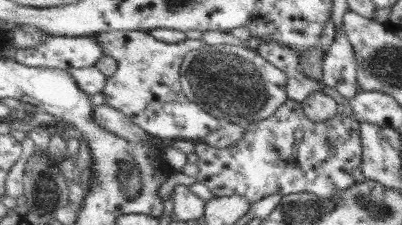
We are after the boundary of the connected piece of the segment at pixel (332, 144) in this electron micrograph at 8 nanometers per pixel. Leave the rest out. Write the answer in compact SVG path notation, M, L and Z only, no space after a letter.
M288 98L268 118L248 123L242 139L230 146L217 149L201 141L195 142L195 153L198 156L196 165L199 168L196 181L208 187L214 197L241 197L250 205L265 200L266 196L272 194L284 196L312 193L317 198L331 198L336 195L336 191L366 179L361 170L360 126L361 123L355 121L349 113L336 113L328 120L311 123L304 114L301 103Z

